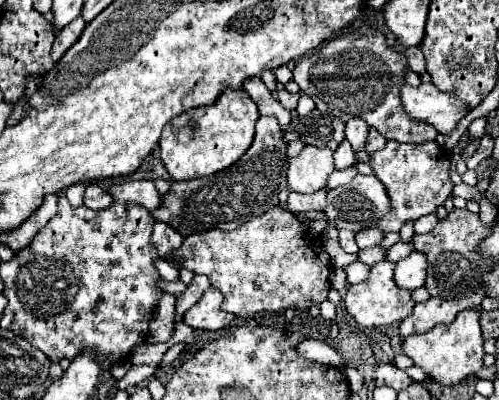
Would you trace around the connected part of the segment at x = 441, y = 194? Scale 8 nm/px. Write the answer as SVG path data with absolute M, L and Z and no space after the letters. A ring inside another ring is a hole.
M388 141L384 149L370 155L370 167L390 197L390 213L386 213L376 225L382 233L398 231L406 221L416 221L422 215L434 213L452 195L454 183L450 179L450 155L436 141L420 145Z

